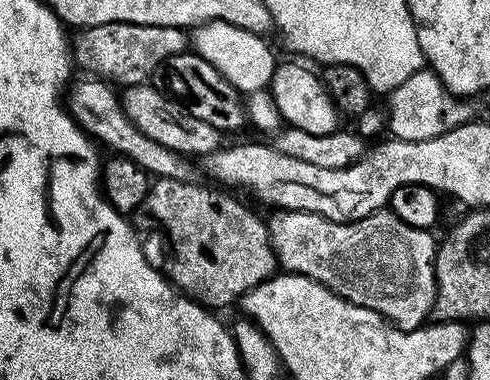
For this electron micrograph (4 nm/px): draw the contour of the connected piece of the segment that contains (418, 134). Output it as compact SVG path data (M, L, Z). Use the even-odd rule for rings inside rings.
M426 66L392 89L386 100L385 124L389 132L391 128L390 135L396 140L421 142L437 138L472 119L471 108L467 105L470 103L452 96L439 75Z

